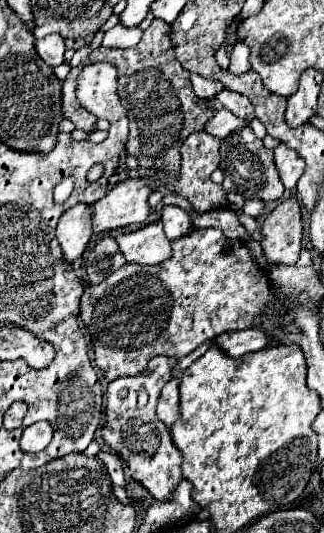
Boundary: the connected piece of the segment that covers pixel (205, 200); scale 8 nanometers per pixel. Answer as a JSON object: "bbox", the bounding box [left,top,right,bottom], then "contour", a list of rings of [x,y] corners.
{"bbox":[174,132,228,212],"contour":[[[192,132],[182,148],[180,148],[180,156],[182,156],[182,166],[178,172],[178,178],[174,182],[174,192],[180,194],[182,198],[186,198],[196,212],[208,212],[208,210],[218,210],[218,208],[226,208],[228,206],[228,198],[226,192],[220,184],[214,184],[210,180],[210,174],[218,168],[220,164],[220,156],[218,156],[218,148],[220,148],[220,140],[216,136],[210,136],[206,132]]]}

